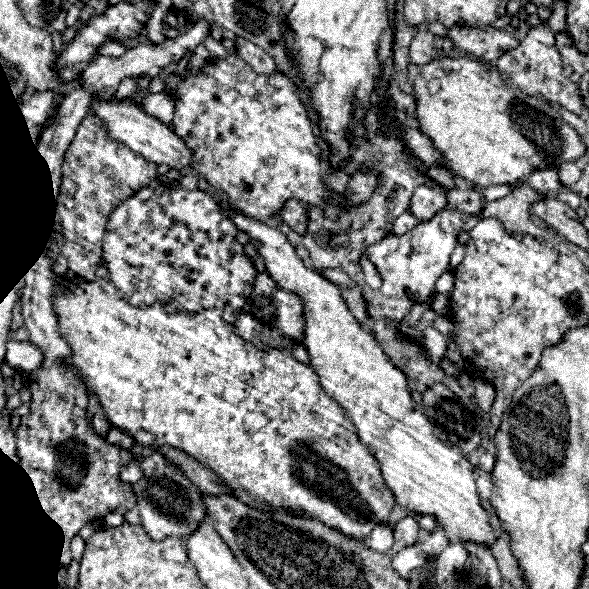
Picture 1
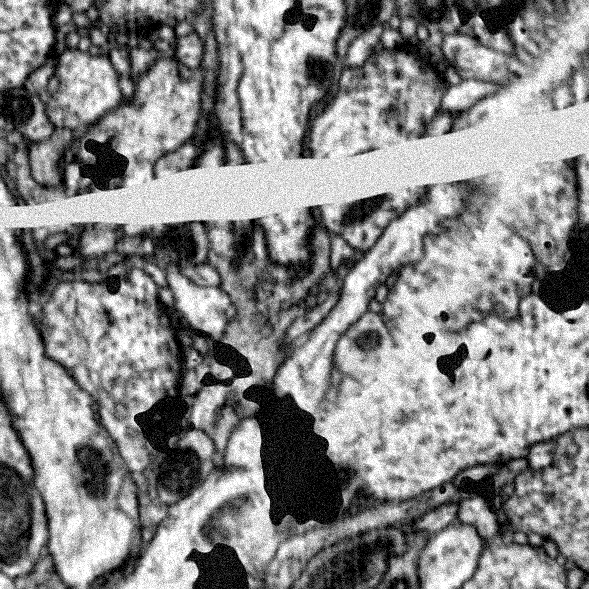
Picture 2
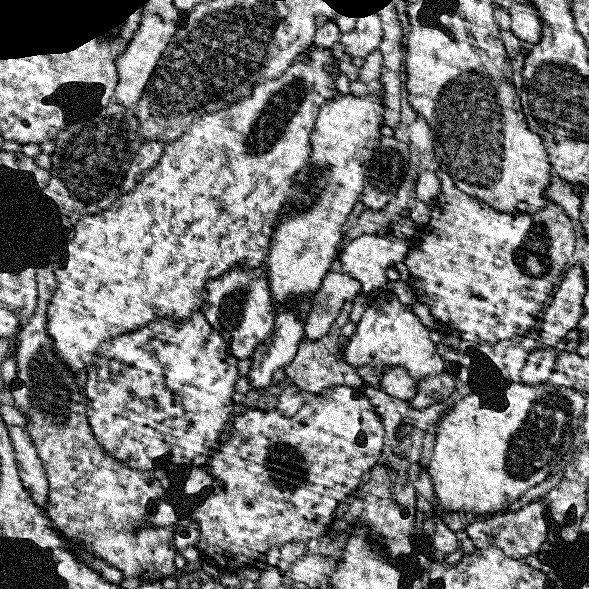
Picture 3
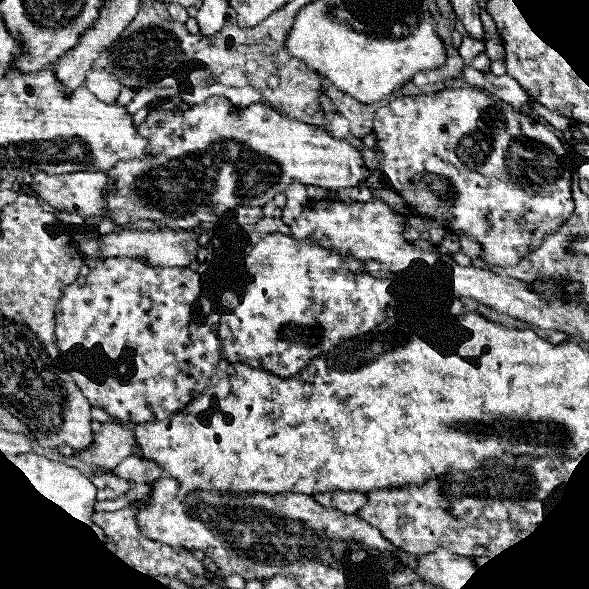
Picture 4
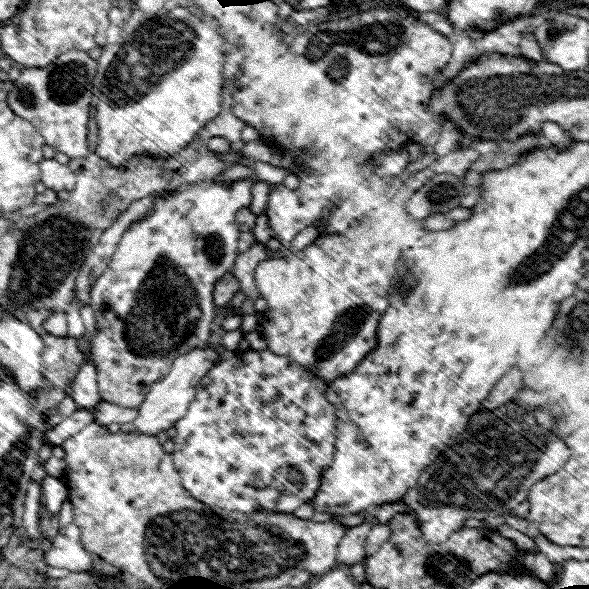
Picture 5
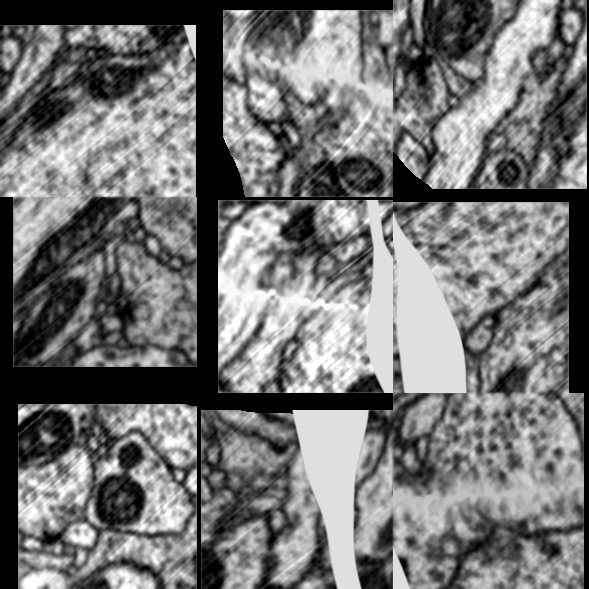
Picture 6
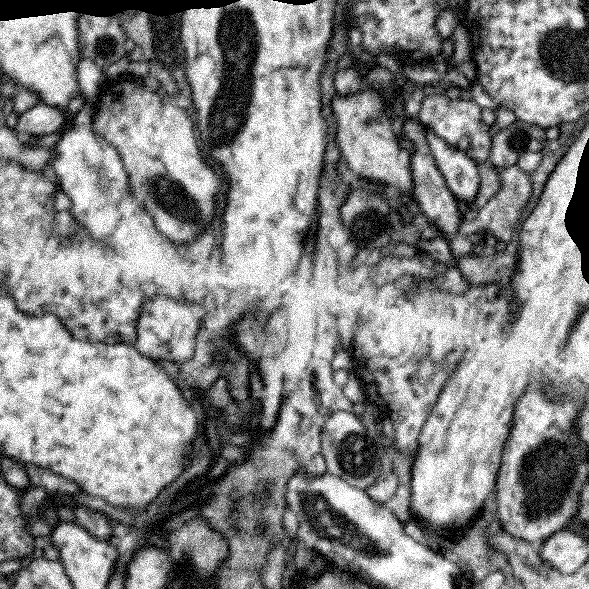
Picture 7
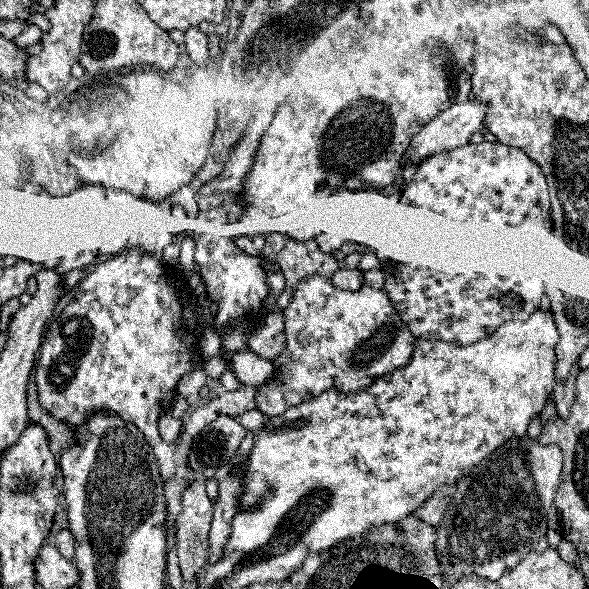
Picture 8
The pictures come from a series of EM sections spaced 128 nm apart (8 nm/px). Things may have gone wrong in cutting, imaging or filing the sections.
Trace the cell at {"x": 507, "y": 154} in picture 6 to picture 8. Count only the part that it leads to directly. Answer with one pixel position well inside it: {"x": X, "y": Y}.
{"x": 56, "y": 574}

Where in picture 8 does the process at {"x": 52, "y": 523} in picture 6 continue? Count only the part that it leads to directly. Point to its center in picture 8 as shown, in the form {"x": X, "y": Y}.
{"x": 73, "y": 9}

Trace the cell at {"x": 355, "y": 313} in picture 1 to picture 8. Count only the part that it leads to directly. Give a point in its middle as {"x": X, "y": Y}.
{"x": 268, "y": 338}

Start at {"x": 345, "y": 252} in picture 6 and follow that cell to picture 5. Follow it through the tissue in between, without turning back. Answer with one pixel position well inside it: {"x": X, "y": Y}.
{"x": 227, "y": 288}

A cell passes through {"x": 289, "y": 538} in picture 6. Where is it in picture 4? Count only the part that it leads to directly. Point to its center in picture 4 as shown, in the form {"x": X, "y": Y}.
{"x": 101, "y": 82}

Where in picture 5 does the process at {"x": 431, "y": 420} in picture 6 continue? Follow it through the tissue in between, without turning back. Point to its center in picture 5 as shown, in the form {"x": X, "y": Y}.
{"x": 168, "y": 402}

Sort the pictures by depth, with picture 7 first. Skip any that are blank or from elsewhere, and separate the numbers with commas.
7, 2, 1, 3, 8, 5, 4, 6

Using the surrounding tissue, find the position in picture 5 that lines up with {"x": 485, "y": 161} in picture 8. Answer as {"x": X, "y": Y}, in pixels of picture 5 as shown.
{"x": 190, "y": 447}

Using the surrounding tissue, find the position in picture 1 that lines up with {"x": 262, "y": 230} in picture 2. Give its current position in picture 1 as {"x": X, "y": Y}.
{"x": 362, "y": 180}

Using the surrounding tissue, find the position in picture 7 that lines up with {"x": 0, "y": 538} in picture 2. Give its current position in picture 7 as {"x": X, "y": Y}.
{"x": 543, "y": 512}

